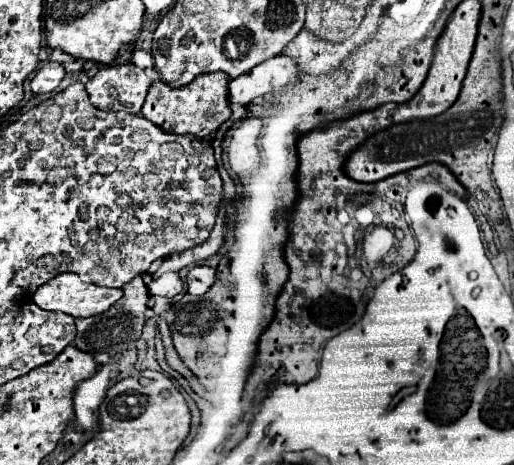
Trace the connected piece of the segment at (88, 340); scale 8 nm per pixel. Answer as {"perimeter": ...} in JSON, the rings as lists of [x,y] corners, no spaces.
{"perimeter":[[[135,276],[131,282],[127,282],[123,288],[123,296],[115,302],[115,306],[103,316],[91,316],[83,320],[75,320],[77,326],[77,336],[73,340],[73,346],[87,352],[87,354],[97,354],[97,352],[107,352],[109,356],[115,356],[123,350],[127,350],[129,342],[135,342],[141,336],[143,324],[145,324],[145,310],[147,310],[147,288],[141,280],[141,276]]]}

